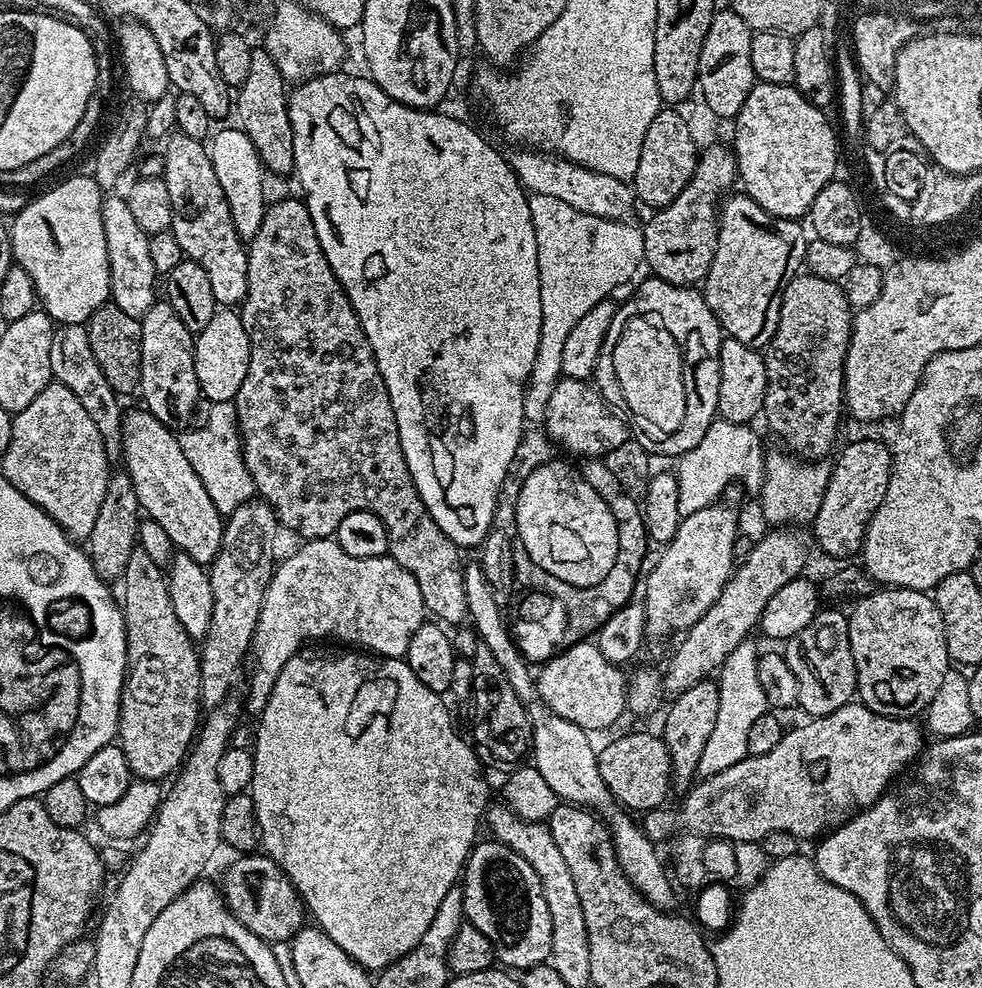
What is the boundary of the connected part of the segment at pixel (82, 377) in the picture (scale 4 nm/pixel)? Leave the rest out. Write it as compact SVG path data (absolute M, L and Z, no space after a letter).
M66 323L59 324L53 329L50 340L50 368L53 379L73 391L85 407L86 414L93 419L94 426L102 436L108 462L119 463L123 457L121 422L124 410L123 407L120 408L119 395L110 386L110 382L106 381L106 376L98 365L94 350L90 347L90 338L85 325Z

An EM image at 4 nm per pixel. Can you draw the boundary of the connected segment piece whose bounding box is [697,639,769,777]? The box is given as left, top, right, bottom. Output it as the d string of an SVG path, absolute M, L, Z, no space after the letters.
M751 639L743 640L738 650L734 650L734 654L730 654L730 658L726 658L724 665L718 669L718 720L703 747L702 758L698 761L697 773L701 777L718 774L734 766L734 762L744 759L748 755L746 737L750 734L750 726L754 726L754 721L769 711L766 694L762 694L762 685L758 682L758 649L752 643Z

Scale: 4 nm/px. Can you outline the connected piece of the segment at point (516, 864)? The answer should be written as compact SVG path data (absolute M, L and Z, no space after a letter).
M494 838L487 839L481 839L472 845L468 861L464 863L462 873L464 919L478 930L482 930L486 938L490 938L497 961L505 969L527 970L545 963L550 954L550 910L546 906L546 894L542 894L542 882L538 874L534 874L534 866L530 866L530 862L522 858L522 854L514 854L510 846L500 844Z

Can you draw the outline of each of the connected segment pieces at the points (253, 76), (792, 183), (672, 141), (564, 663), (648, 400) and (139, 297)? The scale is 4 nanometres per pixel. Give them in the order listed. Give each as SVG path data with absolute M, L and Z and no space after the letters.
M263 46L253 47L250 54L250 74L246 82L242 82L234 92L234 116L236 112L237 118L240 119L237 120L238 126L246 134L246 138L254 142L254 150L258 150L258 158L265 173L272 173L281 178L287 177L287 172L289 175L294 169L294 130L290 126L288 93L285 78L278 70L274 58L270 58Z
M757 82L750 90L742 110L734 118L736 124L736 175L739 183L744 183L743 191L762 210L771 216L781 216L787 220L807 217L818 190L832 181L836 152L836 132L827 120L825 109L814 106L792 84L762 84Z
M661 107L660 112L654 114L654 122L650 122L649 128L646 129L646 139L642 142L642 158L638 158L634 191L639 203L641 205L649 204L649 209L655 210L674 202L674 198L678 198L678 194L682 194L686 182L690 182L690 178L694 174L697 155L698 147L696 148L696 140L692 137L692 128L688 125L687 118L675 107Z
M561 654L543 661L541 668L544 669L538 672L535 677L536 695L548 707L549 712L566 718L566 722L574 722L579 728L583 728L589 733L596 734L599 728L610 727L623 712L626 712L628 703L626 676L625 673L620 673L623 671L617 665L610 663L599 654L592 654L592 656L572 655L576 654Z
M636 317L628 320L622 338L615 344L614 370L621 399L636 417L656 428L657 430L654 430L661 435L673 433L682 424L686 412L684 363L681 358L680 347L673 336L663 327L647 317Z
M116 194L105 195L102 206L102 230L106 230L106 254L110 262L110 300L118 306L118 310L139 320L146 314L146 310L150 310L152 304L157 303L158 273L150 259L148 233L142 230L142 226L138 226L127 199L123 195L112 195Z

